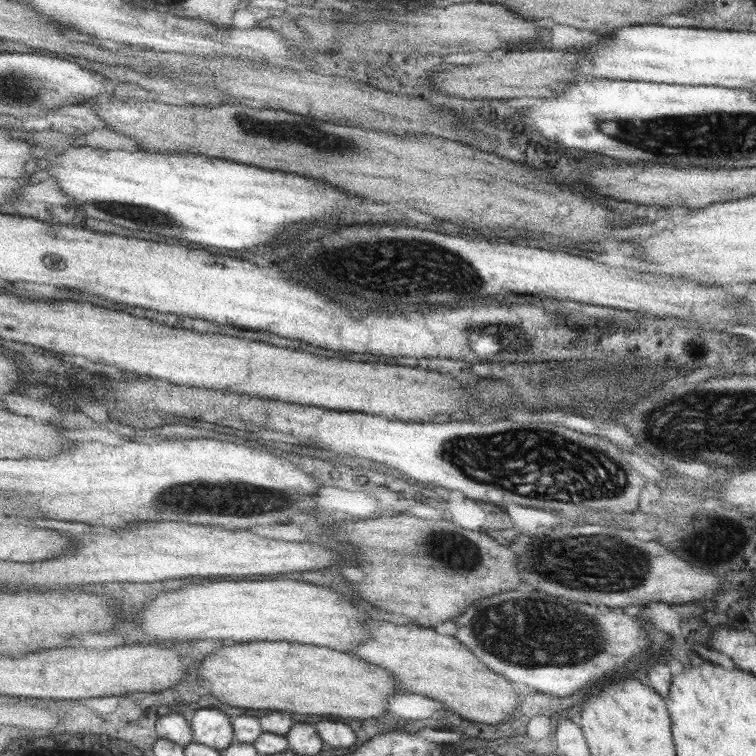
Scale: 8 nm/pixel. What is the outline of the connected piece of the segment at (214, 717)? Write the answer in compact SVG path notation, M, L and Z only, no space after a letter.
M202 708L192 720L196 742L225 752L237 741L233 716L220 708Z

